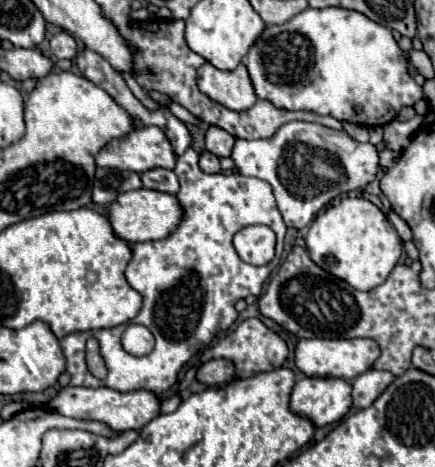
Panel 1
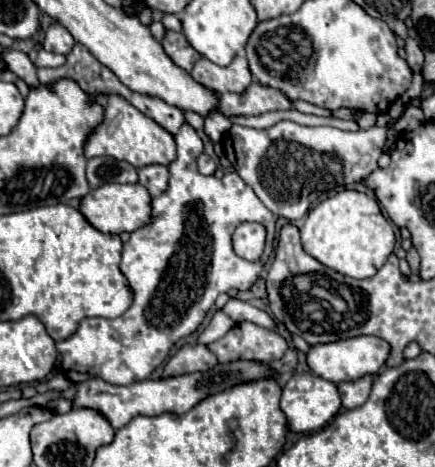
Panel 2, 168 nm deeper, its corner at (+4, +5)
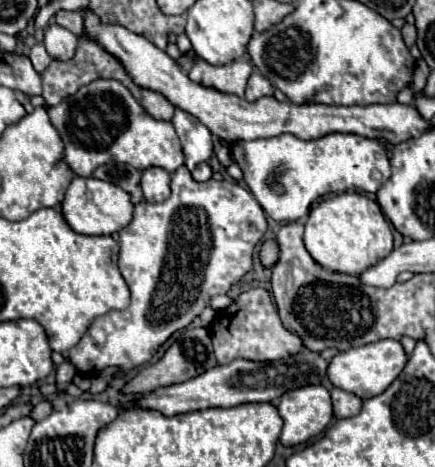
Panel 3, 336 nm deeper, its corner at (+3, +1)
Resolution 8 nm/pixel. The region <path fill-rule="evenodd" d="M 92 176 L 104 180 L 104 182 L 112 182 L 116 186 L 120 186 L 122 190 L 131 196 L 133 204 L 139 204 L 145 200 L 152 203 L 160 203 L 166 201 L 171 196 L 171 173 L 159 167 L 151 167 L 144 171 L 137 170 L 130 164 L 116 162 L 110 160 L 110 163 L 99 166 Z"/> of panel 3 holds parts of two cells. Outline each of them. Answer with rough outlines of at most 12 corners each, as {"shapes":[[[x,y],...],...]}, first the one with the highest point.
{"shapes":[[[110,160],[92,176],[120,186],[135,205],[144,200],[141,171]],[[159,167],[141,171],[145,201],[171,196],[171,173]]]}

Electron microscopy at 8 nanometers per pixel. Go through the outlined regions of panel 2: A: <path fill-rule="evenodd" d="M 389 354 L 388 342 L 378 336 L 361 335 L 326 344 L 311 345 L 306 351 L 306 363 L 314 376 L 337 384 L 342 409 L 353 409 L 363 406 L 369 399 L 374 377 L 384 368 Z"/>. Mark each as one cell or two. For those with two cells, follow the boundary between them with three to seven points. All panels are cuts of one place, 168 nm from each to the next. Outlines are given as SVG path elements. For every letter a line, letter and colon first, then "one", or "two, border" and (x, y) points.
A: two, border (374, 376), (371, 373), (365, 373), (356, 379), (345, 379), (337, 384)

